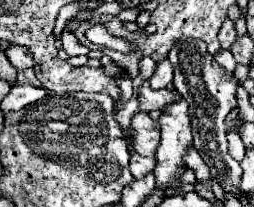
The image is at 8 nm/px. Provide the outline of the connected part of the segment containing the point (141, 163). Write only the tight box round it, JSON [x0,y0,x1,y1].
[130,155,154,179]

